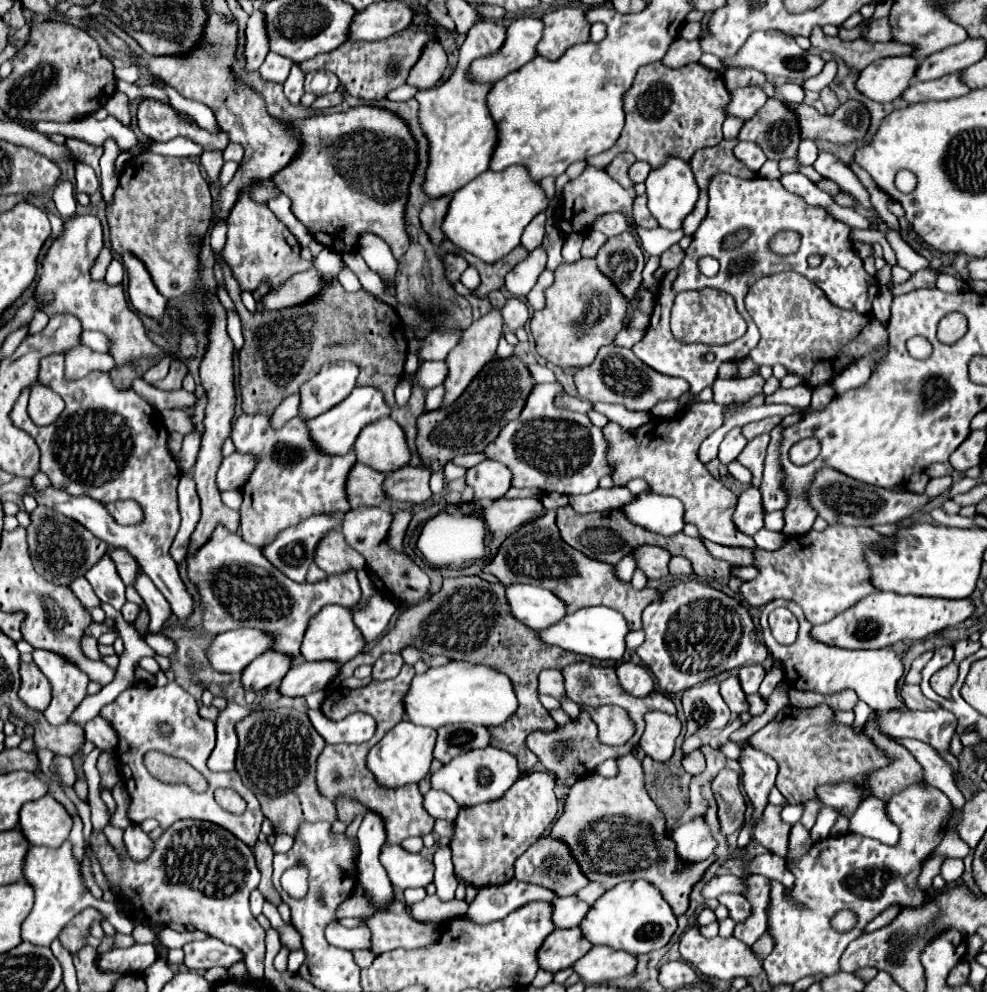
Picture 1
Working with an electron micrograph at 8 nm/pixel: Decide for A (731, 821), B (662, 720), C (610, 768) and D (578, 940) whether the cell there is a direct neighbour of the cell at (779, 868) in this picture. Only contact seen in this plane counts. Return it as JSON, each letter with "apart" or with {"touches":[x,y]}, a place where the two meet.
{"A":"apart","B":"apart","C":"apart","D":"apart"}

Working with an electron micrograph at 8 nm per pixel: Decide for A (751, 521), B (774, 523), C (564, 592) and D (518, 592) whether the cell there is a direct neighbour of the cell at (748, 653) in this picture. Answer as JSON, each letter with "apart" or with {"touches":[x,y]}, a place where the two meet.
{"A":"apart","B":"apart","C":{"touches":[647,606]},"D":"apart"}

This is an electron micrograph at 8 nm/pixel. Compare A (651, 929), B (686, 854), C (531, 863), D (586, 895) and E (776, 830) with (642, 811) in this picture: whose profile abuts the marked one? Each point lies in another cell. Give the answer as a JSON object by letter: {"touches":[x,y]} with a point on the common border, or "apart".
{"A":{"touches":[654,885]},"B":{"touches":[680,858]},"C":{"touches":[572,855]},"D":{"touches":[600,883]},"E":"apart"}

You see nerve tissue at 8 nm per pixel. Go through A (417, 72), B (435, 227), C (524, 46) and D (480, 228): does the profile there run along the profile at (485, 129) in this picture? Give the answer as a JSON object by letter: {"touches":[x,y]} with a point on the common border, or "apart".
{"A":{"touches":[426,89]},"B":{"touches":[440,196]},"C":{"touches":[485,56]},"D":{"touches":[471,180]}}

